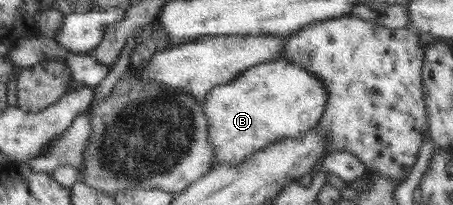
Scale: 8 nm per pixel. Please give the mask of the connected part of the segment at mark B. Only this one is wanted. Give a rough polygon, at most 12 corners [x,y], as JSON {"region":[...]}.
{"region":[[277,59],[199,102],[212,165],[316,127],[327,92]]}

